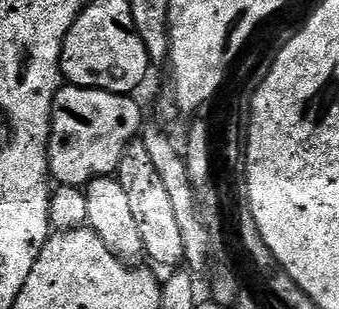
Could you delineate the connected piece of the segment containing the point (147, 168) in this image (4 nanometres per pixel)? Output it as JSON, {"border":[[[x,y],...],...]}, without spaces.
{"border":[[[142,142],[129,143],[124,149],[116,178],[120,185],[124,185],[124,194],[127,195],[132,208],[132,218],[136,220],[136,225],[140,229],[140,241],[144,241],[145,258],[150,258],[155,263],[155,268],[181,268],[184,263],[184,241],[172,209],[170,194],[162,184],[160,172],[156,170],[152,157]]]}

